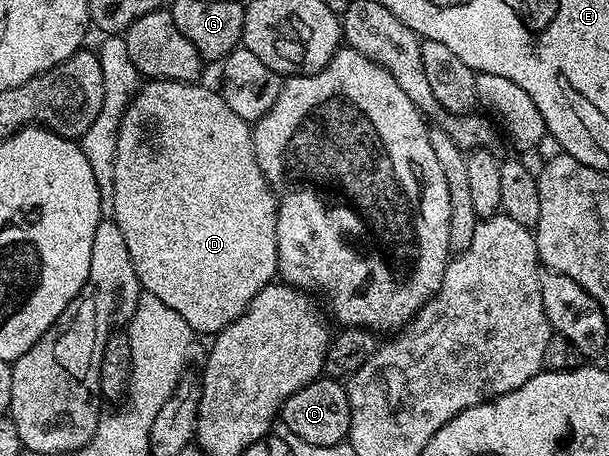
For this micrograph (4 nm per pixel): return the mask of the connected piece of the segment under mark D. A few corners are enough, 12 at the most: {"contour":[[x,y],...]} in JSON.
{"contour":[[218,89],[123,113],[140,287],[214,336],[272,285],[279,204]]}

